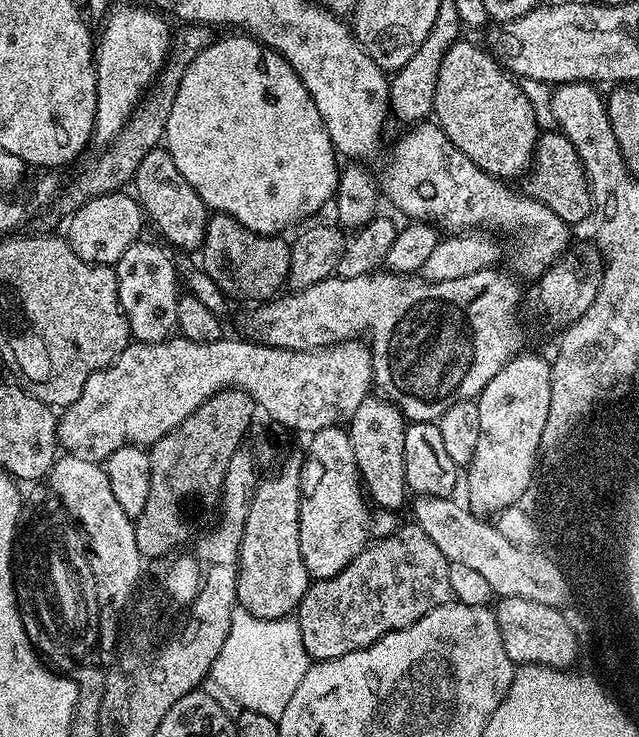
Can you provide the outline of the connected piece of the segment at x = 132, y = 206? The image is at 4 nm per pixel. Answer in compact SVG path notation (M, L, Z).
M124 190L102 194L86 202L77 212L71 213L69 220L72 221L69 222L66 233L68 245L87 264L115 266L122 254L126 254L126 250L130 250L130 246L141 239L143 232L140 231L144 224L146 228L146 217L139 200Z

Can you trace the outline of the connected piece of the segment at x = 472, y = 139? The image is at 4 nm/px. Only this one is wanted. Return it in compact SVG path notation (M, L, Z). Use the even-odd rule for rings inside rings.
M467 38L456 41L450 50L446 50L446 58L442 58L442 66L438 70L438 90L434 90L435 123L484 172L495 176L497 180L512 182L515 176L523 177L532 166L532 156L536 153L536 141L542 129L535 118L534 107L523 93L521 85L509 73L505 72L492 55L491 51L471 44Z

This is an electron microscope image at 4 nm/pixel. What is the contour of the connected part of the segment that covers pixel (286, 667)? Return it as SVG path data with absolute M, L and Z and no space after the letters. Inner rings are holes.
M237 606L232 611L230 634L226 634L226 642L222 642L218 658L214 658L210 680L234 703L240 704L241 709L254 710L277 721L311 663L302 645L301 626L295 617L276 620L254 618L249 611Z

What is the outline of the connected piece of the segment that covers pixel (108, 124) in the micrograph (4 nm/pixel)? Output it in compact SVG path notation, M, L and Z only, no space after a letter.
M120 4L107 15L102 24L104 33L99 33L94 44L94 59L96 62L96 131L94 133L95 143L100 146L111 144L128 126L136 107L140 105L146 93L151 89L156 77L164 69L164 63L168 61L168 49L172 47L173 33L168 32L168 24L165 17L159 11L151 7L139 8L136 4Z

